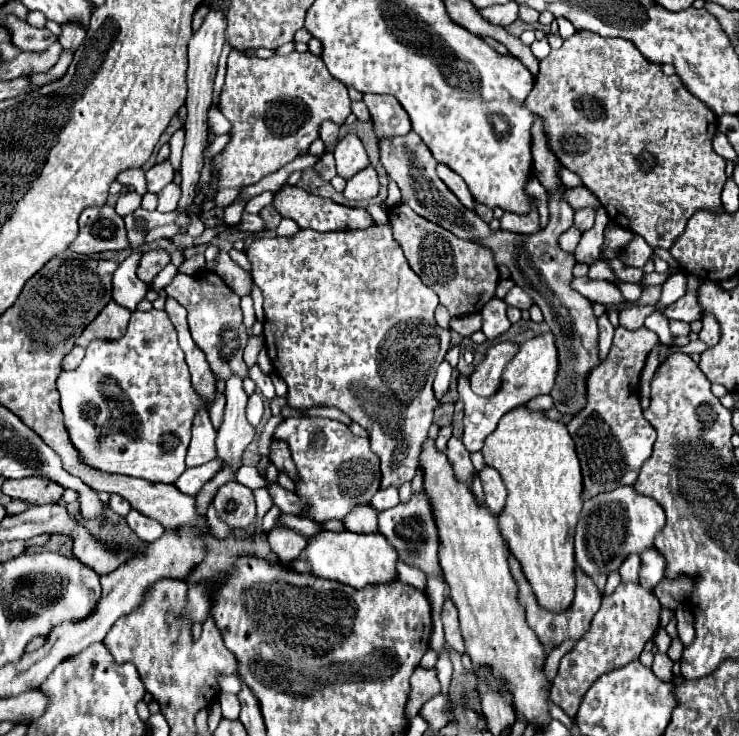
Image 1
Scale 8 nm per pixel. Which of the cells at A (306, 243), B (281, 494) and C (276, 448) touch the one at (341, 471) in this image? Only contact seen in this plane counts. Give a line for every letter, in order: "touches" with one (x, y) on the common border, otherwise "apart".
A: touches (378, 461)
B: touches (301, 501)
C: touches (289, 453)

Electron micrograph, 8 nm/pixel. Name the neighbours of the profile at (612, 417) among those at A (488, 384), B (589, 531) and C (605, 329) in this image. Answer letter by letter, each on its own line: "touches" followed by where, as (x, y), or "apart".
A: apart
B: touches (608, 491)
C: touches (611, 345)

